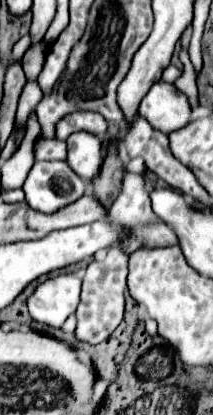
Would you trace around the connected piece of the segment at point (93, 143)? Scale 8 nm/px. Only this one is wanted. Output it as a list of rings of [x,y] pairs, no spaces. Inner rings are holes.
[[[75,132],[67,138],[67,164],[83,180],[93,180],[103,164],[101,140],[95,134]]]

